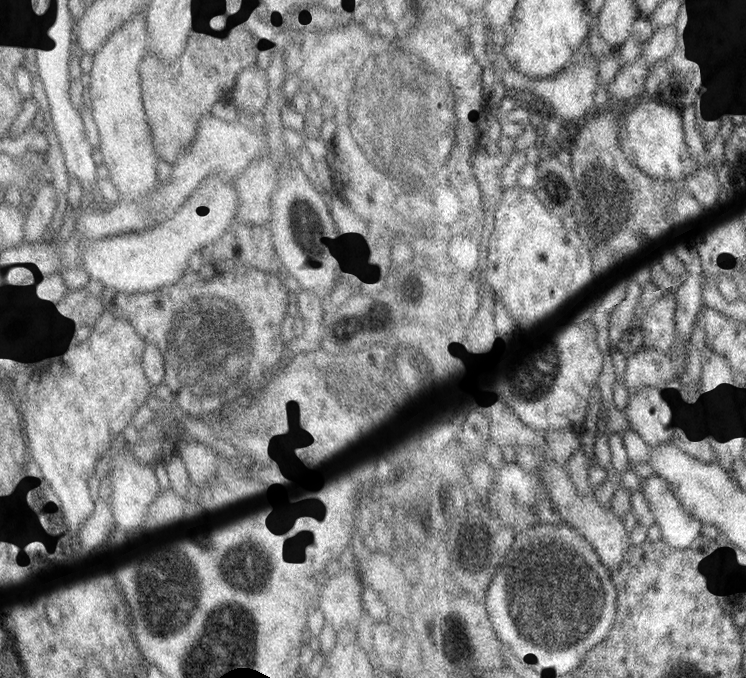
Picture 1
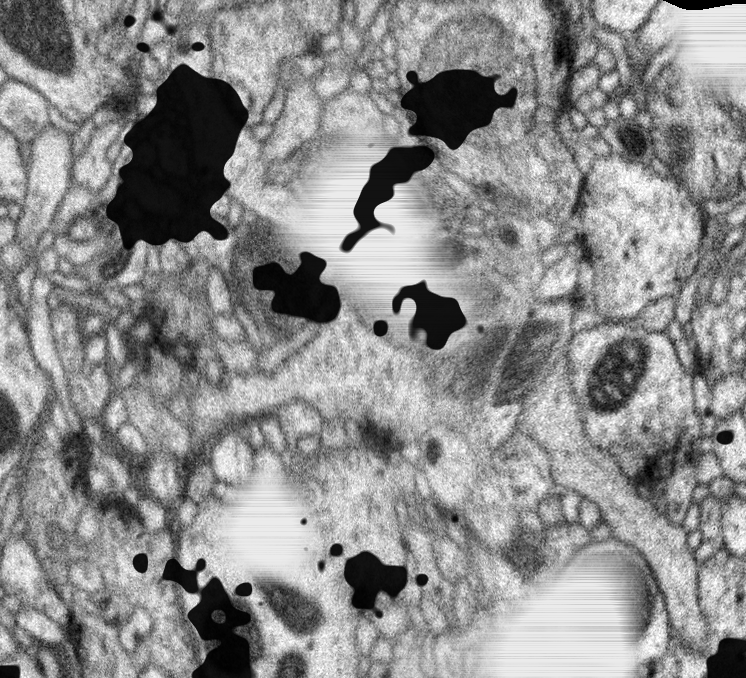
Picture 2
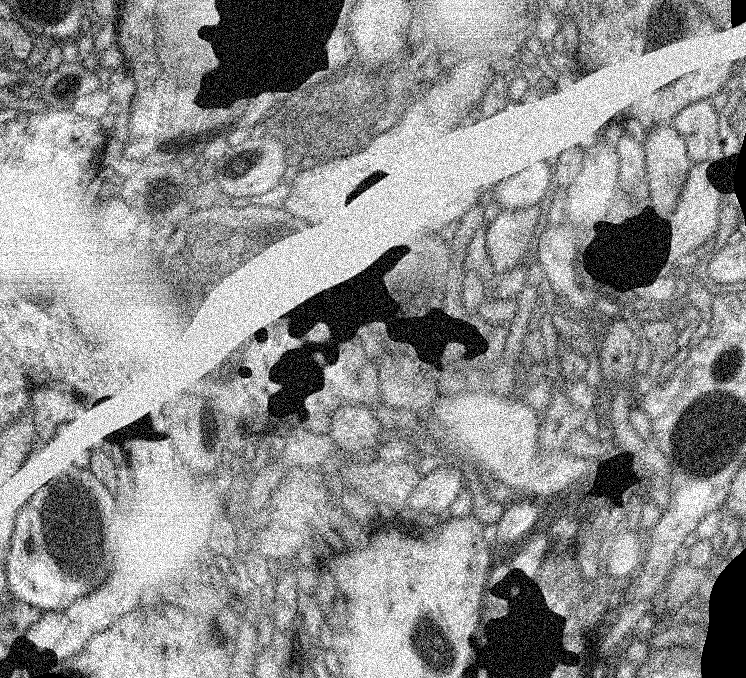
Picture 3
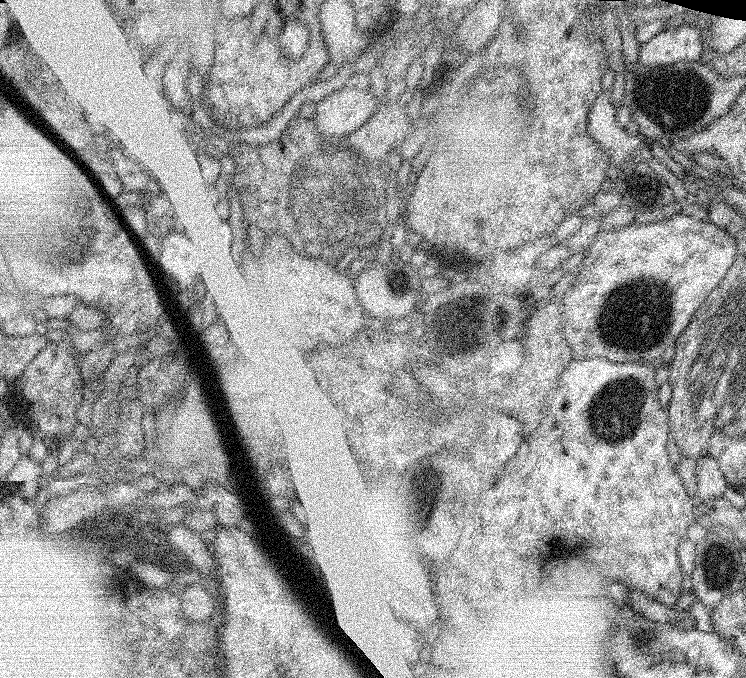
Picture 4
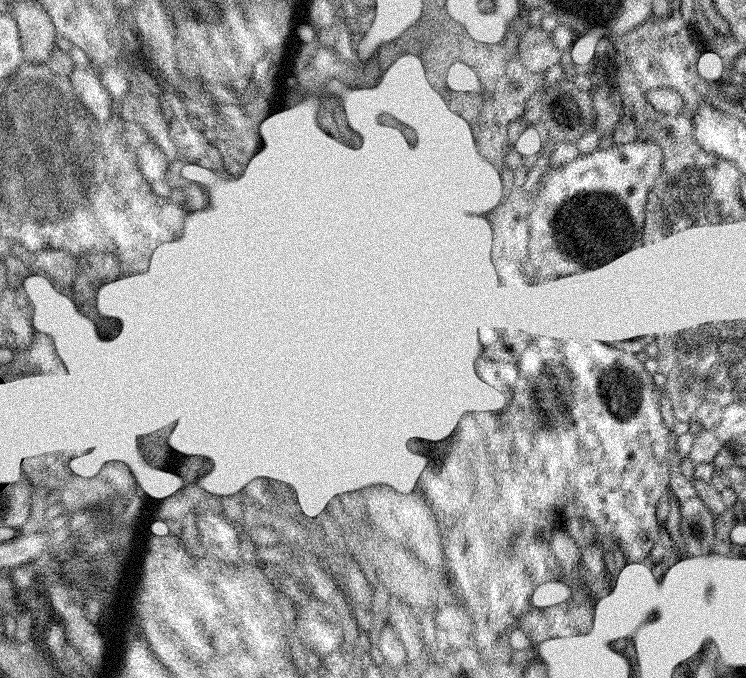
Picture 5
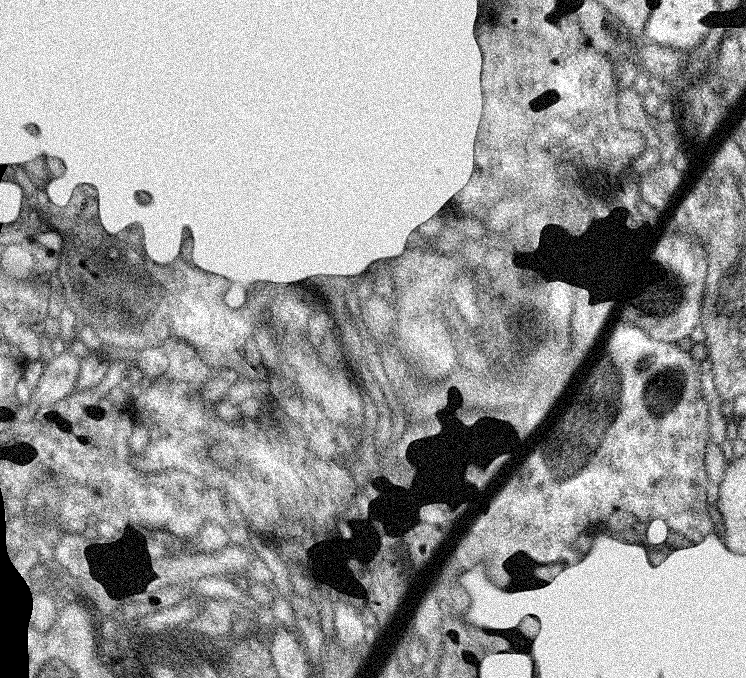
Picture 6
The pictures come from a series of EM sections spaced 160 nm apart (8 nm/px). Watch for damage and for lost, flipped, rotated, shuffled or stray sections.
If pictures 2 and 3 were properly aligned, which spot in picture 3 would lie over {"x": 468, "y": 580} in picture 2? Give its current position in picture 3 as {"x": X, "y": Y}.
{"x": 209, "y": 548}

